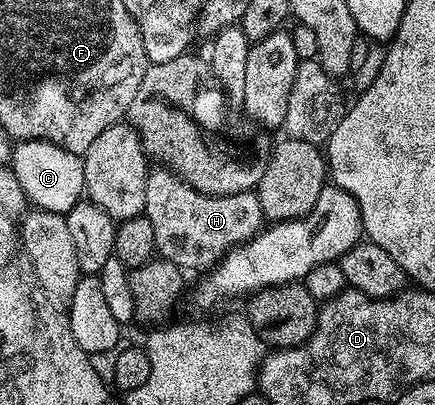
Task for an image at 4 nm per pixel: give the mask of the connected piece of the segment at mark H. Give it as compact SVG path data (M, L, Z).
M163 165L153 166L148 172L144 216L148 218L151 227L154 228L156 255L178 265L180 270L185 273L191 273L191 271L211 272L227 251L235 251L248 240L259 235L266 223L262 205L258 201L255 190L233 195L207 195L194 189L175 171Z

